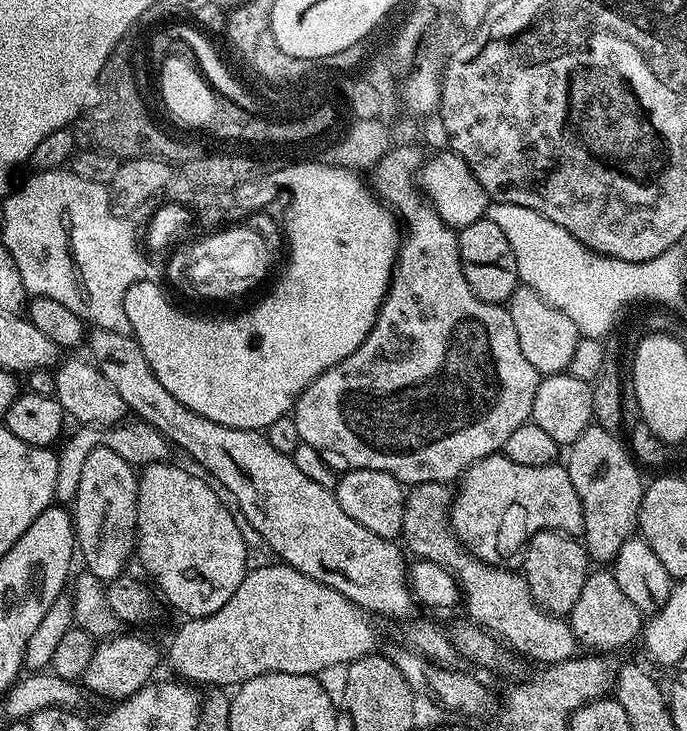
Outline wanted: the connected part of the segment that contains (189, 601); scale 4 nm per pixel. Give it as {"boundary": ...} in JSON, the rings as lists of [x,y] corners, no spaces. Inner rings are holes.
{"boundary":[[[148,462],[139,473],[135,551],[144,563],[145,570],[156,579],[155,587],[163,599],[165,596],[178,611],[185,612],[185,617],[209,616],[230,602],[230,594],[238,590],[245,572],[249,571],[248,548],[244,545],[241,525],[233,509],[228,509],[220,501],[221,493],[203,475],[195,471],[187,472],[172,463]]]}

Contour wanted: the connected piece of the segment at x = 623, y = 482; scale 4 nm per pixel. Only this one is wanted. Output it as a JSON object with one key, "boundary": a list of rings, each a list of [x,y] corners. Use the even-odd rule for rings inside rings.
{"boundary":[[[594,422],[567,449],[566,471],[578,498],[582,502],[584,531],[582,543],[593,561],[611,562],[618,554],[618,546],[626,542],[637,531],[640,518],[640,503],[644,497],[645,481],[640,481],[641,469],[631,451],[614,432],[602,430]]]}

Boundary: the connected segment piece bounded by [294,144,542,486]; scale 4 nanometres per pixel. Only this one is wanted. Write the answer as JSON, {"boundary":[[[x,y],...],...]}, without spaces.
{"boundary":[[[396,144],[389,148],[387,154],[372,168],[370,187],[376,199],[387,204],[402,221],[400,253],[396,255],[396,265],[392,267],[392,283],[388,285],[388,292],[380,303],[374,326],[362,342],[362,346],[358,346],[358,350],[350,354],[350,358],[342,358],[342,362],[338,362],[318,378],[314,378],[314,382],[310,382],[310,386],[306,386],[304,393],[297,398],[294,409],[294,419],[301,441],[314,446],[314,450],[318,450],[318,454],[322,454],[324,461],[337,473],[345,474],[358,468],[385,471],[404,486],[422,482],[448,484],[463,476],[474,462],[487,456],[497,455],[503,449],[506,438],[510,438],[512,431],[518,430],[518,426],[529,423],[534,406],[534,390],[538,390],[542,379],[540,373],[534,370],[534,366],[526,362],[522,354],[522,346],[518,346],[518,334],[514,330],[514,322],[510,322],[507,307],[482,302],[482,298],[478,298],[478,294],[470,290],[466,282],[466,274],[462,274],[457,229],[452,228],[439,216],[435,208],[428,203],[428,197],[424,195],[421,185],[417,183],[426,163],[426,155],[424,156],[423,151],[425,152],[425,149],[416,144]]]}

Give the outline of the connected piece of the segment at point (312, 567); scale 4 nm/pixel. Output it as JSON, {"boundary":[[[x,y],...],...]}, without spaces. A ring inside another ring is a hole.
{"boundary":[[[93,327],[86,336],[87,348],[92,364],[118,390],[118,395],[128,407],[129,413],[135,419],[145,420],[150,426],[154,426],[154,430],[158,430],[168,439],[169,445],[176,447],[177,444],[197,464],[197,469],[205,468],[200,470],[207,473],[225,493],[228,491],[236,499],[235,507],[238,512],[240,507],[239,515],[242,520],[244,515],[245,520],[243,523],[248,523],[268,543],[269,550],[276,555],[273,557],[314,578],[320,584],[338,590],[338,594],[342,594],[369,614],[377,617],[393,616],[396,620],[405,619],[404,621],[413,615],[411,612],[414,601],[412,590],[408,587],[408,564],[404,560],[405,553],[401,545],[395,539],[379,537],[350,518],[336,501],[335,491],[318,486],[318,482],[306,478],[306,474],[298,470],[291,456],[278,454],[278,450],[270,446],[263,431],[222,426],[218,422],[210,422],[210,418],[202,418],[202,414],[198,414],[190,406],[182,406],[182,402],[178,402],[178,398],[174,398],[174,394],[170,394],[170,390],[166,390],[166,386],[158,382],[158,378],[154,378],[154,370],[150,370],[150,362],[146,362],[142,346],[138,346],[131,334],[118,334],[118,330]]]}

